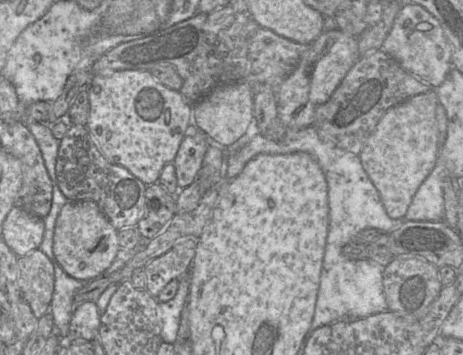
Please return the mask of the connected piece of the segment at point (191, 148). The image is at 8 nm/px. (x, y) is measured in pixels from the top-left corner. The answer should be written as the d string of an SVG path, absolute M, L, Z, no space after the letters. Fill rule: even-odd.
M192 107L187 134L182 140L173 161L179 188L186 188L196 180L198 172L202 168L202 162L208 147L215 144L196 125ZM191 126L195 126L195 128Z

